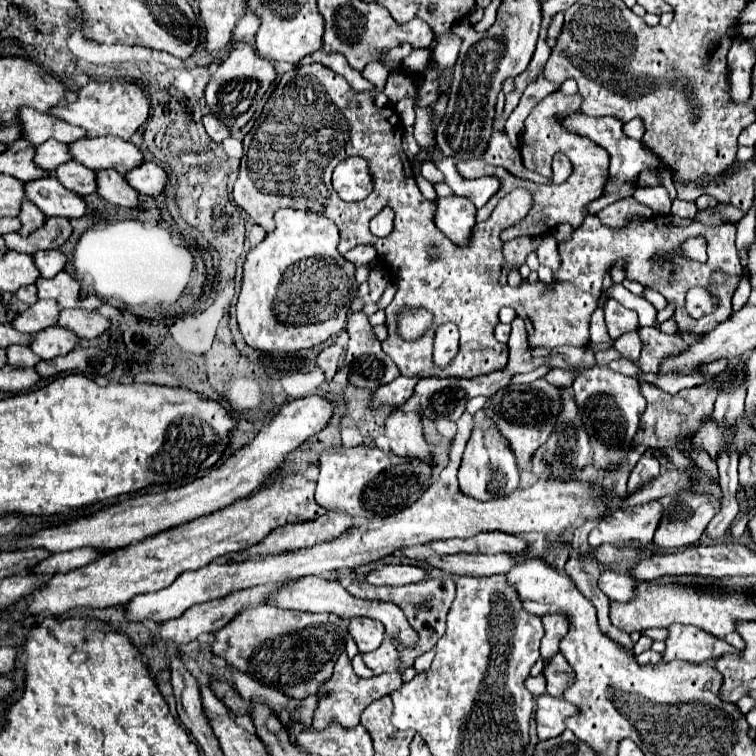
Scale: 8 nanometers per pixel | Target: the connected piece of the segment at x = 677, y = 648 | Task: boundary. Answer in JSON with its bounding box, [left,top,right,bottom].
[662,623,736,663]

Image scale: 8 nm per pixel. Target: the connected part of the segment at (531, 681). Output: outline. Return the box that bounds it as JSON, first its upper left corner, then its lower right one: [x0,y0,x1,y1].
[526,673,546,695]

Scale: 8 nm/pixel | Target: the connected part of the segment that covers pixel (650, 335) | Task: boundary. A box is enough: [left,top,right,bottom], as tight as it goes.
[638,327,688,373]

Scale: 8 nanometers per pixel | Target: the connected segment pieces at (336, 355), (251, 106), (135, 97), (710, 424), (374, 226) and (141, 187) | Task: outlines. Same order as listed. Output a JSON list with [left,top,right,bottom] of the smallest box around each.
[[316,345,342,381],[206,43,276,131],[48,81,150,141],[692,419,724,459],[370,207,394,237],[126,161,166,195]]

